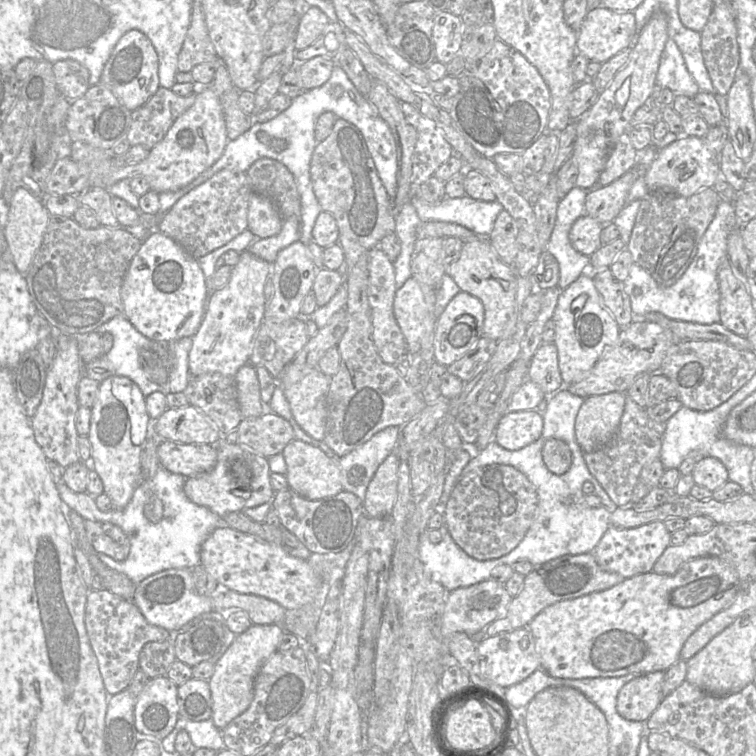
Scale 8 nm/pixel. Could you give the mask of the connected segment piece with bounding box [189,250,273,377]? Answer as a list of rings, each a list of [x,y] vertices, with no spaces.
[[[248,250],[243,251],[232,268],[228,282],[209,292],[206,311],[197,332],[192,337],[189,353],[190,376],[220,373],[234,377],[245,364],[250,363],[253,343],[265,317],[267,301],[264,287],[272,274],[272,265]]]

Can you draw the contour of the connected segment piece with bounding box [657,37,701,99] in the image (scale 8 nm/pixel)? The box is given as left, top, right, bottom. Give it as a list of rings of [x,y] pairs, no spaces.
[[[669,37],[661,55],[657,84],[676,94],[694,97],[701,90],[687,69],[683,55],[676,42]]]

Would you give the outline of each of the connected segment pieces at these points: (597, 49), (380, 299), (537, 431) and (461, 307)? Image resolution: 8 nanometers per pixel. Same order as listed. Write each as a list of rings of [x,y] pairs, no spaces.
[[[599,6],[588,11],[577,37],[577,53],[604,63],[631,47],[636,32],[633,12],[616,12]]]
[[[376,246],[369,252],[368,270],[368,296],[373,324],[373,341],[382,360],[387,364],[395,365],[399,358],[408,352],[408,345],[394,315],[394,299],[397,291],[394,261],[380,246]]]
[[[537,410],[507,412],[499,420],[494,440],[508,450],[520,450],[542,434],[543,416]]]
[[[460,291],[447,305],[436,321],[434,337],[434,359],[436,362],[449,366],[462,358],[483,335],[484,307],[473,295]]]

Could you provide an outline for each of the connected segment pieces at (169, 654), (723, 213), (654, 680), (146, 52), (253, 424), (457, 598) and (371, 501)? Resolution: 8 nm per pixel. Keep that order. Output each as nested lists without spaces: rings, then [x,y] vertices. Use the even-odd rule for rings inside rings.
[[[173,639],[148,642],[139,655],[139,668],[149,677],[164,676],[176,660]]]
[[[721,201],[714,219],[709,224],[699,243],[697,253],[681,278],[669,287],[660,287],[654,278],[643,268],[631,268],[632,274],[625,285],[626,293],[633,295],[630,299],[631,309],[635,317],[644,317],[653,312],[686,322],[712,324],[720,321],[719,302],[720,291],[718,282],[718,268],[728,259],[727,239],[729,233],[743,227],[735,214],[734,202]],[[634,288],[641,288],[640,295],[634,295]]]
[[[664,672],[641,674],[627,682],[617,695],[618,713],[628,720],[647,721],[664,698]]]
[[[137,29],[126,32],[105,63],[99,84],[107,86],[130,111],[144,105],[158,90],[159,62],[150,39]]]
[[[276,413],[243,418],[236,430],[239,444],[249,446],[266,458],[282,453],[295,439],[290,423]]]
[[[491,579],[448,592],[441,618],[443,639],[456,632],[464,632],[472,636],[478,631],[484,630],[487,625],[503,614],[512,598],[504,584]]]
[[[393,452],[381,463],[371,479],[364,499],[364,513],[389,518],[397,497],[399,460]]]

